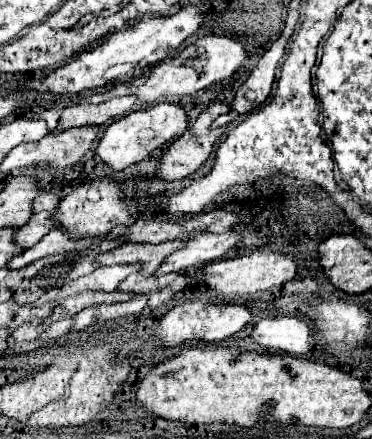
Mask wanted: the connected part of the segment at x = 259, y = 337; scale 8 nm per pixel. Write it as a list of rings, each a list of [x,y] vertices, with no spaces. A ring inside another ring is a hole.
[[[292,315],[258,321],[252,329],[252,339],[262,351],[282,351],[296,357],[310,351],[310,327],[306,321]]]

